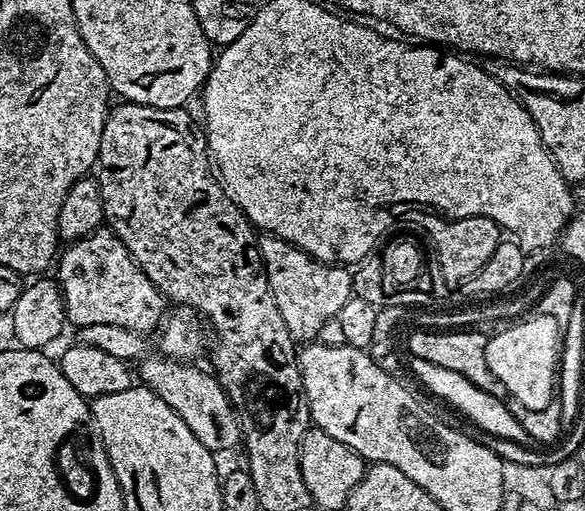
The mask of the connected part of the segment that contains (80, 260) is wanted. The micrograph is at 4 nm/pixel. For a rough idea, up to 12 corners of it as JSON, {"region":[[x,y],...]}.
{"region":[[111,229],[64,249],[71,325],[154,332],[163,294]]}

